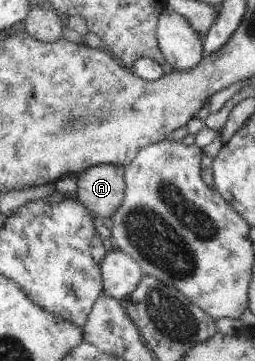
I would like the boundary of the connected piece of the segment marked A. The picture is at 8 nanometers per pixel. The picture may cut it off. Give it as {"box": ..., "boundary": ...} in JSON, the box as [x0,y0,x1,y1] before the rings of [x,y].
{"box":[76,164,127,219],"boundary":[[[96,164],[76,177],[79,201],[99,219],[112,218],[121,209],[127,189],[125,167]]]}

